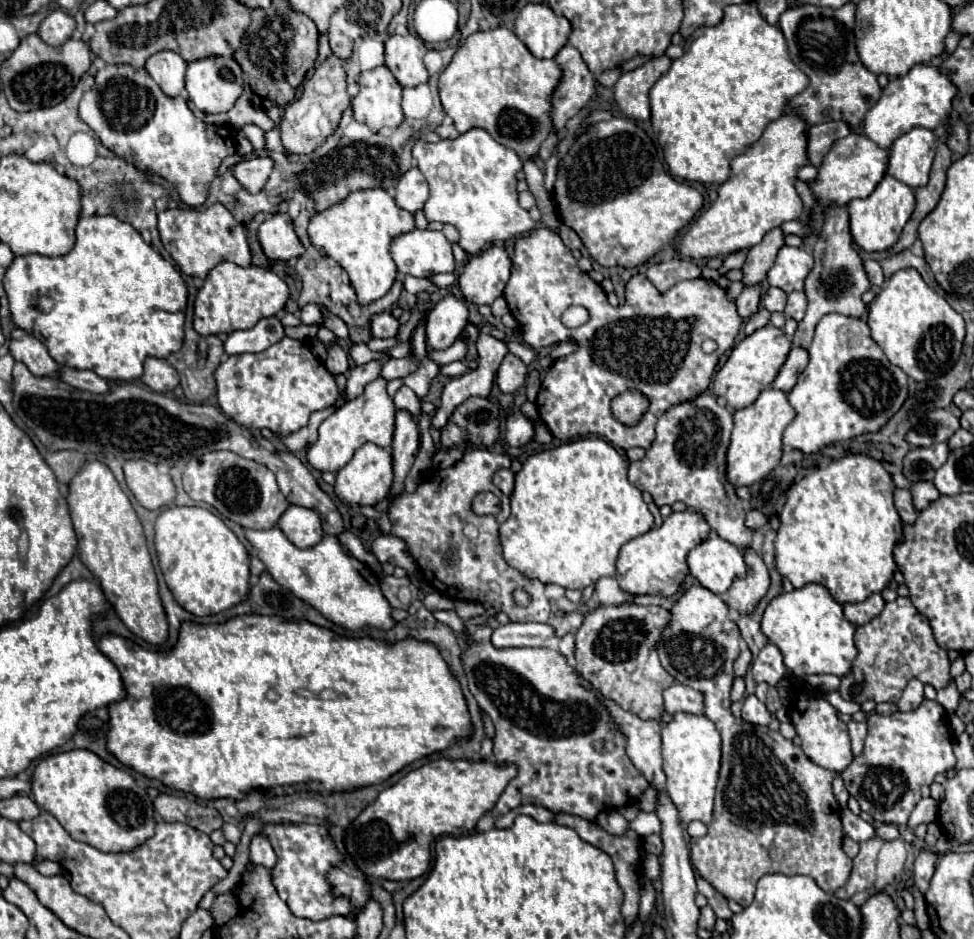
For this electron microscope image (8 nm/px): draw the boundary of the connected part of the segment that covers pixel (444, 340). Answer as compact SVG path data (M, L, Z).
M453 294L445 296L427 316L427 328L425 328L427 352L445 350L455 340L459 340L461 330L467 324L467 314L469 312L463 298L457 298Z

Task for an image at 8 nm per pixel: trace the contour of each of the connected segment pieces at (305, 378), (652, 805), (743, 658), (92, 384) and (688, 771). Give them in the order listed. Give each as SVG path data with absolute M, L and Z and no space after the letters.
M283 338L281 342L273 344L271 348L263 350L263 352L257 352L257 354L229 356L215 370L215 380L217 380L219 406L229 418L233 418L237 424L243 424L249 428L269 428L271 432L285 432L285 434L295 432L307 424L307 420L313 412L331 406L339 398L335 378L311 354L309 344L301 342L301 340L293 340L293 338Z
M647 788L647 790L643 792L643 796L639 798L639 808L641 808L643 812L653 812L653 810L657 808L657 798L659 798L657 790Z
M747 648L747 650L743 650L743 652L737 656L737 660L735 660L735 674L737 674L737 676L745 676L749 664L751 664L751 652L749 652L749 648Z
M63 368L61 370L61 380L73 388L85 390L85 392L95 392L95 394L103 394L109 392L109 382L103 380L101 376L97 376L91 370L73 370L73 368Z
M677 712L667 728L661 730L661 740L667 794L679 810L679 820L683 824L689 824L693 820L709 824L713 820L713 800L721 768L721 736L715 724L703 714L695 716L687 712Z

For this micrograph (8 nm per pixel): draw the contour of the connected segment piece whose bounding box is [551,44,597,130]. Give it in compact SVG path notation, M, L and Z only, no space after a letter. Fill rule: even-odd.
M563 46L557 56L555 62L561 66L563 70L563 78L557 86L557 90L553 92L553 126L563 128L567 124L569 118L573 118L595 94L595 78L591 74L591 70L587 68L587 64L583 62L581 54L571 46Z

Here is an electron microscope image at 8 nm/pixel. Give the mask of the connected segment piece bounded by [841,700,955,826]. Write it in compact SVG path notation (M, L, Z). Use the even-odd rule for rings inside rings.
M923 700L917 712L895 712L891 716L879 716L871 714L869 720L869 732L865 738L863 752L853 758L853 762L841 772L845 780L847 792L859 802L863 812L869 812L877 822L907 826L909 816L907 810L915 808L915 804L921 798L921 786L927 784L927 750L931 756L931 782L935 774L945 772L953 768L955 756L951 748L951 728L947 724L947 716L943 712L943 706L939 706L933 700ZM883 778L891 782L891 790L885 790ZM885 806L895 806L897 814L901 810L901 816L887 816Z

